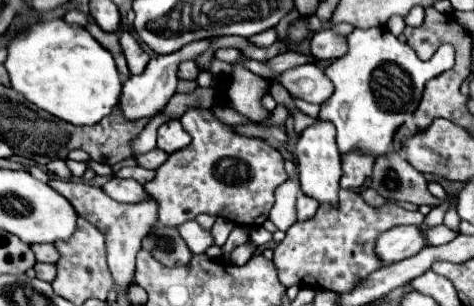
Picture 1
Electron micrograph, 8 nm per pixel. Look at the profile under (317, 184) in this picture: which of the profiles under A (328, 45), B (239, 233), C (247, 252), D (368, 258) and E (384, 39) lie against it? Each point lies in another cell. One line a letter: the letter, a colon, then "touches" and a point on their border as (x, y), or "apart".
A: apart
B: apart
C: apart
D: touches (339, 188)
E: touches (335, 133)

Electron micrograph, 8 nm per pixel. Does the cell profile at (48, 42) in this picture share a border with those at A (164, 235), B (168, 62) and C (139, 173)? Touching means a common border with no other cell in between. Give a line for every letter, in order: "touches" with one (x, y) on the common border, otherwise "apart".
A: apart
B: touches (121, 93)
C: apart

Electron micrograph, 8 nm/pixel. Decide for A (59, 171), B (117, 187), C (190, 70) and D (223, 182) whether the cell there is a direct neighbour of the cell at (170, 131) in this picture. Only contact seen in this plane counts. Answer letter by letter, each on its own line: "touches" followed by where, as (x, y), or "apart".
A: apart
B: apart
C: apart
D: touches (187, 144)

